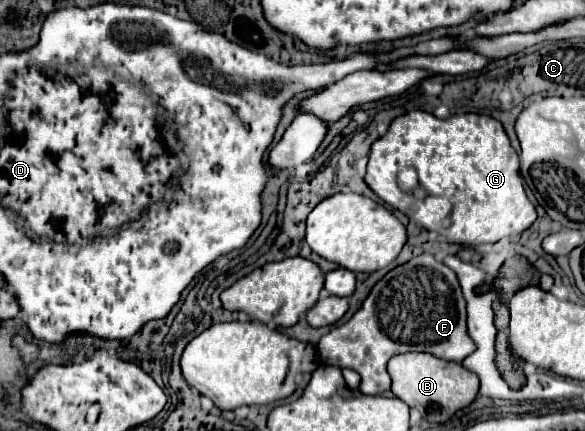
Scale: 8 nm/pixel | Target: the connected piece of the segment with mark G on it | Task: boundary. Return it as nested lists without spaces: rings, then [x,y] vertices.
[[[416,109],[396,117],[386,135],[374,141],[364,181],[384,203],[402,211],[416,225],[448,237],[450,243],[496,243],[502,237],[520,235],[536,221],[536,209],[524,193],[518,155],[502,123],[480,113],[438,119]]]

